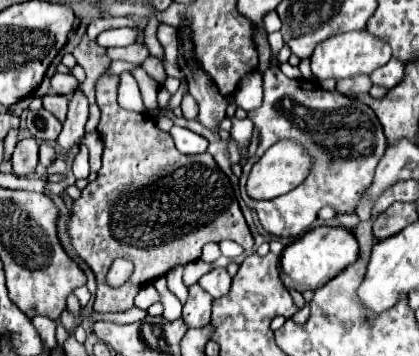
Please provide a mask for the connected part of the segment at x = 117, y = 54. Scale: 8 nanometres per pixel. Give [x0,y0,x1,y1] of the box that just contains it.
[108,44,148,64]

